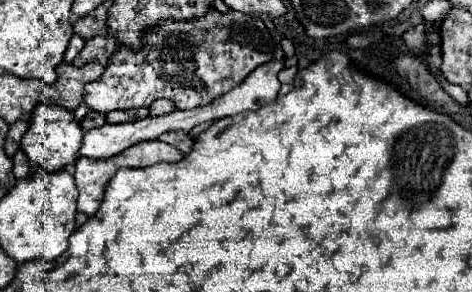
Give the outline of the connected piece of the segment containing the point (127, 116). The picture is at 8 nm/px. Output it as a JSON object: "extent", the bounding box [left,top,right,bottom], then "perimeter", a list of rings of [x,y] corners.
{"extent":[107,109,149,123],"perimeter":[[[139,109],[139,111],[111,111],[111,113],[107,113],[107,123],[129,123],[129,121],[145,119],[147,115],[149,115],[147,109]]]}

